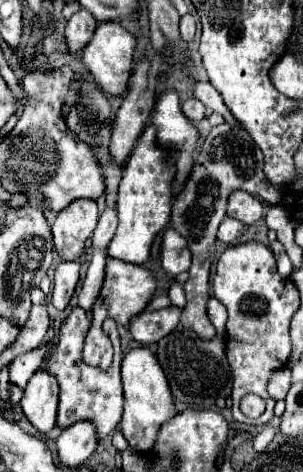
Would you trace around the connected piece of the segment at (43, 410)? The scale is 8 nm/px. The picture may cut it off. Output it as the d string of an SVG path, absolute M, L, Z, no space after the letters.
M45 368L37 370L21 398L21 408L25 416L37 430L51 432L57 418L57 404L59 404L59 384L55 376L49 374Z

